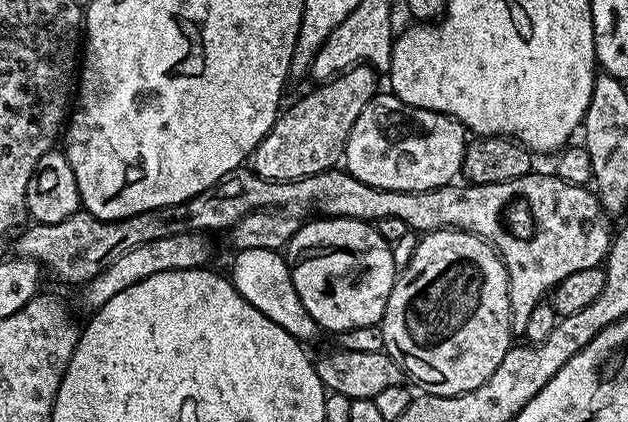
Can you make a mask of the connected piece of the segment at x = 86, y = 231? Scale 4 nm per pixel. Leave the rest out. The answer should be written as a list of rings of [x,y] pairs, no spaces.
[[[341,167],[332,168],[329,172],[321,172],[315,176],[309,176],[308,178],[300,178],[299,180],[293,180],[292,182],[276,182],[275,180],[265,180],[256,175],[252,170],[239,170],[226,177],[225,180],[221,180],[219,184],[214,184],[208,190],[204,190],[199,196],[191,196],[189,200],[186,200],[183,204],[174,204],[171,208],[157,208],[156,210],[148,210],[144,214],[139,216],[129,216],[123,220],[101,220],[96,218],[92,213],[85,210],[79,210],[76,214],[72,214],[72,218],[64,218],[64,222],[56,222],[55,224],[36,224],[31,223],[30,228],[23,227],[21,229],[22,237],[18,240],[18,252],[19,257],[27,260],[34,260],[39,266],[41,266],[47,273],[50,272],[58,280],[63,280],[66,284],[75,284],[75,286],[81,286],[87,284],[92,278],[96,278],[100,274],[104,274],[104,270],[108,270],[108,266],[112,266],[112,262],[116,262],[116,258],[120,258],[124,254],[128,254],[128,250],[136,250],[136,246],[140,246],[144,242],[157,242],[160,238],[172,238],[173,236],[180,234],[188,234],[189,232],[201,232],[211,234],[210,232],[218,232],[223,230],[229,230],[234,225],[239,224],[245,216],[252,214],[253,212],[264,212],[267,210],[298,210],[294,208],[315,208],[317,215],[322,218],[337,218],[340,220],[365,220],[367,222],[377,222],[384,218],[400,218],[406,225],[411,228],[415,233],[425,234],[428,232],[439,232],[441,228],[456,228],[459,232],[471,232],[473,236],[480,237],[481,240],[486,240],[492,247],[498,251],[499,256],[502,257],[504,263],[506,263],[506,272],[510,276],[510,306],[512,309],[512,328],[515,333],[525,333],[526,327],[528,326],[528,318],[532,318],[532,310],[536,310],[536,306],[543,303],[544,297],[542,296],[549,293],[551,290],[558,287],[558,283],[564,278],[568,278],[572,274],[576,274],[580,270],[588,270],[589,268],[597,268],[599,265],[606,260],[610,254],[610,246],[612,243],[612,228],[610,232],[610,220],[611,217],[608,215],[605,208],[602,207],[602,201],[598,199],[597,195],[589,187],[581,184],[569,184],[564,182],[557,174],[550,174],[550,176],[541,176],[538,170],[532,170],[527,176],[521,176],[520,178],[512,178],[508,182],[500,182],[499,184],[470,184],[465,186],[466,188],[458,188],[459,186],[447,186],[444,188],[433,188],[431,192],[397,192],[396,190],[384,190],[383,188],[377,188],[376,186],[368,186],[364,182],[360,182],[354,177],[351,172],[343,170]]]

